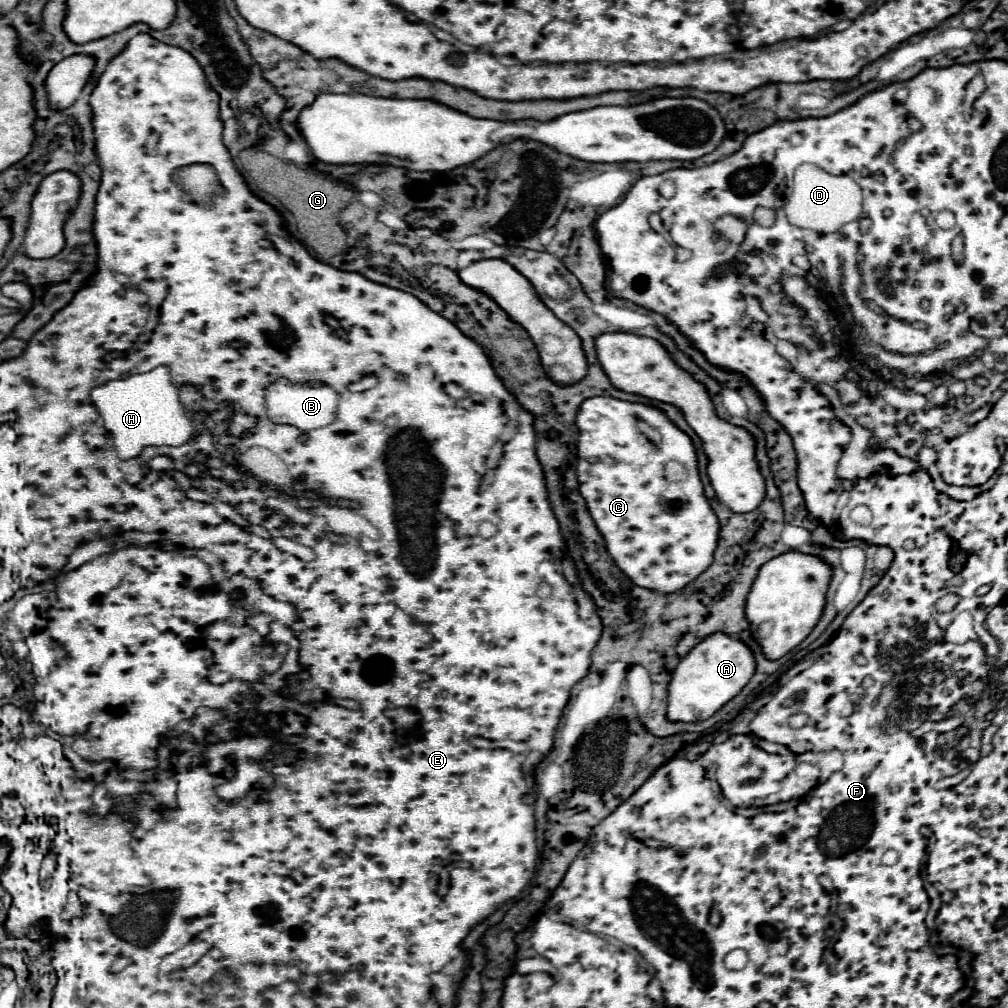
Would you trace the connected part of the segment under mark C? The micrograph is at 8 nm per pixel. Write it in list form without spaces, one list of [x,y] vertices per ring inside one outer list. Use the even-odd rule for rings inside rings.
[[[594,396],[584,400],[576,416],[576,426],[580,430],[576,466],[580,494],[584,496],[588,510],[606,540],[608,554],[616,560],[620,570],[642,588],[666,594],[682,590],[700,576],[708,564],[712,564],[720,532],[720,522],[704,496],[692,438],[660,408],[642,402],[624,402],[612,396]],[[672,460],[684,466],[684,480],[672,482],[666,476],[666,464]]]

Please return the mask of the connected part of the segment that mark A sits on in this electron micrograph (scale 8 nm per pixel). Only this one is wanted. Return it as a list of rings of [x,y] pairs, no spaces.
[[[724,632],[706,636],[680,660],[672,674],[668,686],[668,720],[696,722],[712,716],[748,684],[754,670],[754,652],[742,640],[736,640],[736,636],[724,636]]]

